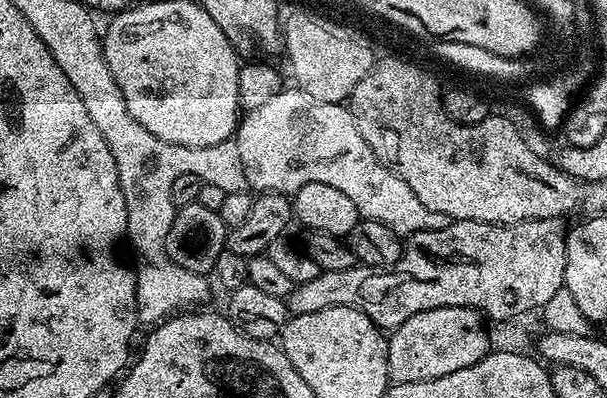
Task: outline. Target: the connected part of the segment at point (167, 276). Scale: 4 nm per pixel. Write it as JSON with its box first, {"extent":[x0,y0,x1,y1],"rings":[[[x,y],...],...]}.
{"extent":[56,27,247,327],"rings":[[[92,27],[86,32],[86,53],[82,53],[82,57],[57,57],[56,63],[60,63],[60,71],[68,75],[68,83],[76,87],[76,95],[84,99],[92,123],[96,123],[100,135],[104,135],[104,143],[108,143],[108,151],[112,151],[116,159],[126,204],[125,240],[130,241],[130,249],[134,252],[132,268],[138,319],[143,326],[153,327],[187,307],[201,306],[198,304],[210,293],[211,282],[203,274],[188,271],[180,267],[180,263],[172,263],[166,250],[168,227],[172,227],[176,212],[172,203],[172,183],[179,175],[191,173],[203,183],[224,187],[227,194],[241,193],[247,188],[244,163],[240,163],[240,147],[236,147],[232,139],[193,149],[164,142],[142,127],[125,106],[124,95],[105,62],[102,43],[99,30]]]}

